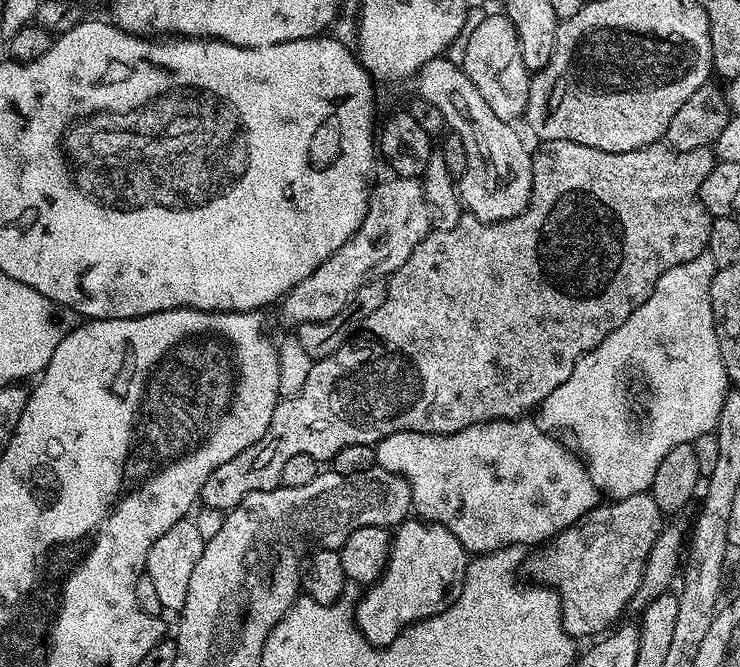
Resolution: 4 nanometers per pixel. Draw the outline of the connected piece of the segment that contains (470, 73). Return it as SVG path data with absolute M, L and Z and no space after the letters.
M488 14L485 20L474 26L474 32L465 39L464 73L478 86L478 94L486 98L486 106L498 114L498 118L509 122L519 121L528 105L530 94L530 73L518 46L518 34L503 14Z

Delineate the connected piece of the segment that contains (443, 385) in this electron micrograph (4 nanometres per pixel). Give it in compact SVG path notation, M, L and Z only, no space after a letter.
M546 140L539 147L540 149L535 149L532 157L532 197L528 199L527 210L514 218L503 220L497 224L487 224L478 218L464 214L461 215L458 226L454 226L454 230L442 230L441 232L435 230L429 231L428 237L422 242L418 242L414 254L410 254L410 258L406 258L406 262L402 262L402 266L398 266L398 270L387 277L388 297L386 298L386 302L382 302L382 306L378 306L378 310L374 310L374 314L370 314L370 318L366 318L362 322L363 331L366 330L368 333L365 336L360 336L361 334L353 335L334 354L330 354L326 358L322 358L313 363L310 374L306 374L306 382L302 386L302 390L298 390L298 394L281 399L277 403L276 409L274 410L274 418L270 418L270 426L266 426L266 434L262 434L262 438L258 438L258 442L254 442L254 446L250 446L246 450L242 450L242 454L230 458L230 462L222 462L222 466L218 466L218 470L214 470L214 474L210 474L210 478L206 478L206 482L200 491L199 499L199 503L203 507L213 508L221 514L227 514L233 508L240 505L242 498L246 498L255 492L274 490L280 487L282 465L289 458L294 458L294 454L310 454L310 458L321 462L328 462L331 461L334 454L338 454L338 450L342 450L346 446L358 446L359 444L371 444L374 446L379 440L386 438L390 434L398 434L399 432L425 432L426 434L434 434L435 436L454 434L458 430L466 430L466 426L474 426L475 424L490 422L491 420L515 420L523 417L525 414L531 413L528 412L531 408L532 411L539 409L540 403L550 394L554 394L554 390L558 390L558 386L562 386L562 382L566 382L566 378L570 378L570 374L574 374L574 366L578 361L587 352L593 352L598 346L598 342L602 342L602 338L606 338L614 330L618 330L618 326L622 326L622 322L626 322L626 318L630 318L630 314L634 314L634 310L638 310L638 306L642 306L642 302L646 302L646 298L650 298L650 294L654 290L658 278L662 278L662 274L666 270L670 270L682 262L690 262L694 258L698 258L698 254L706 251L714 217L706 210L706 206L702 206L700 187L702 186L702 178L706 178L706 174L710 174L712 167L718 163L718 157L711 147L676 152L668 147L667 143L661 142L651 144L645 148L626 150L625 152L607 152L606 150L594 150L594 146L582 146L578 142L562 142L561 140Z

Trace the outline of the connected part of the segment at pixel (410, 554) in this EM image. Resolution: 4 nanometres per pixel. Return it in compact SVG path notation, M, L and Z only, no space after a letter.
M419 518L405 520L395 529L392 537L392 555L388 558L384 573L377 583L365 591L368 593L360 600L360 604L364 608L376 607L377 631L375 634L370 631L368 625L363 623L359 625L364 639L369 642L374 641L377 647L384 647L387 644L392 644L394 638L402 635L411 624L416 624L420 620L429 620L432 616L445 612L460 597L469 559L469 552L458 542L458 538L454 538L454 534L450 534L450 530L446 530L446 526L425 522Z

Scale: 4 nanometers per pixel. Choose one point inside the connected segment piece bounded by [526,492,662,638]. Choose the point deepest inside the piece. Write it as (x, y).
(596, 576)

